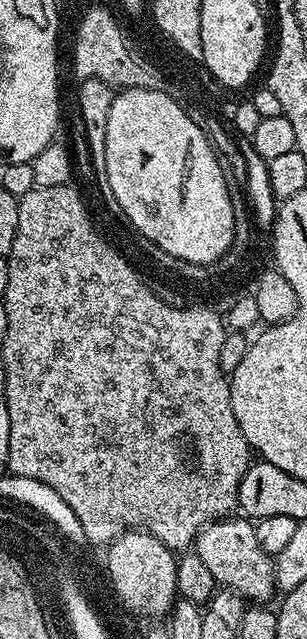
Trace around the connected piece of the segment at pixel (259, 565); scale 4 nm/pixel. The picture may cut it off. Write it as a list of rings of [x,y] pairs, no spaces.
[[[231,516],[208,524],[196,536],[194,554],[198,556],[216,580],[245,600],[264,604],[277,593],[275,561],[258,545],[255,525],[245,517]]]

